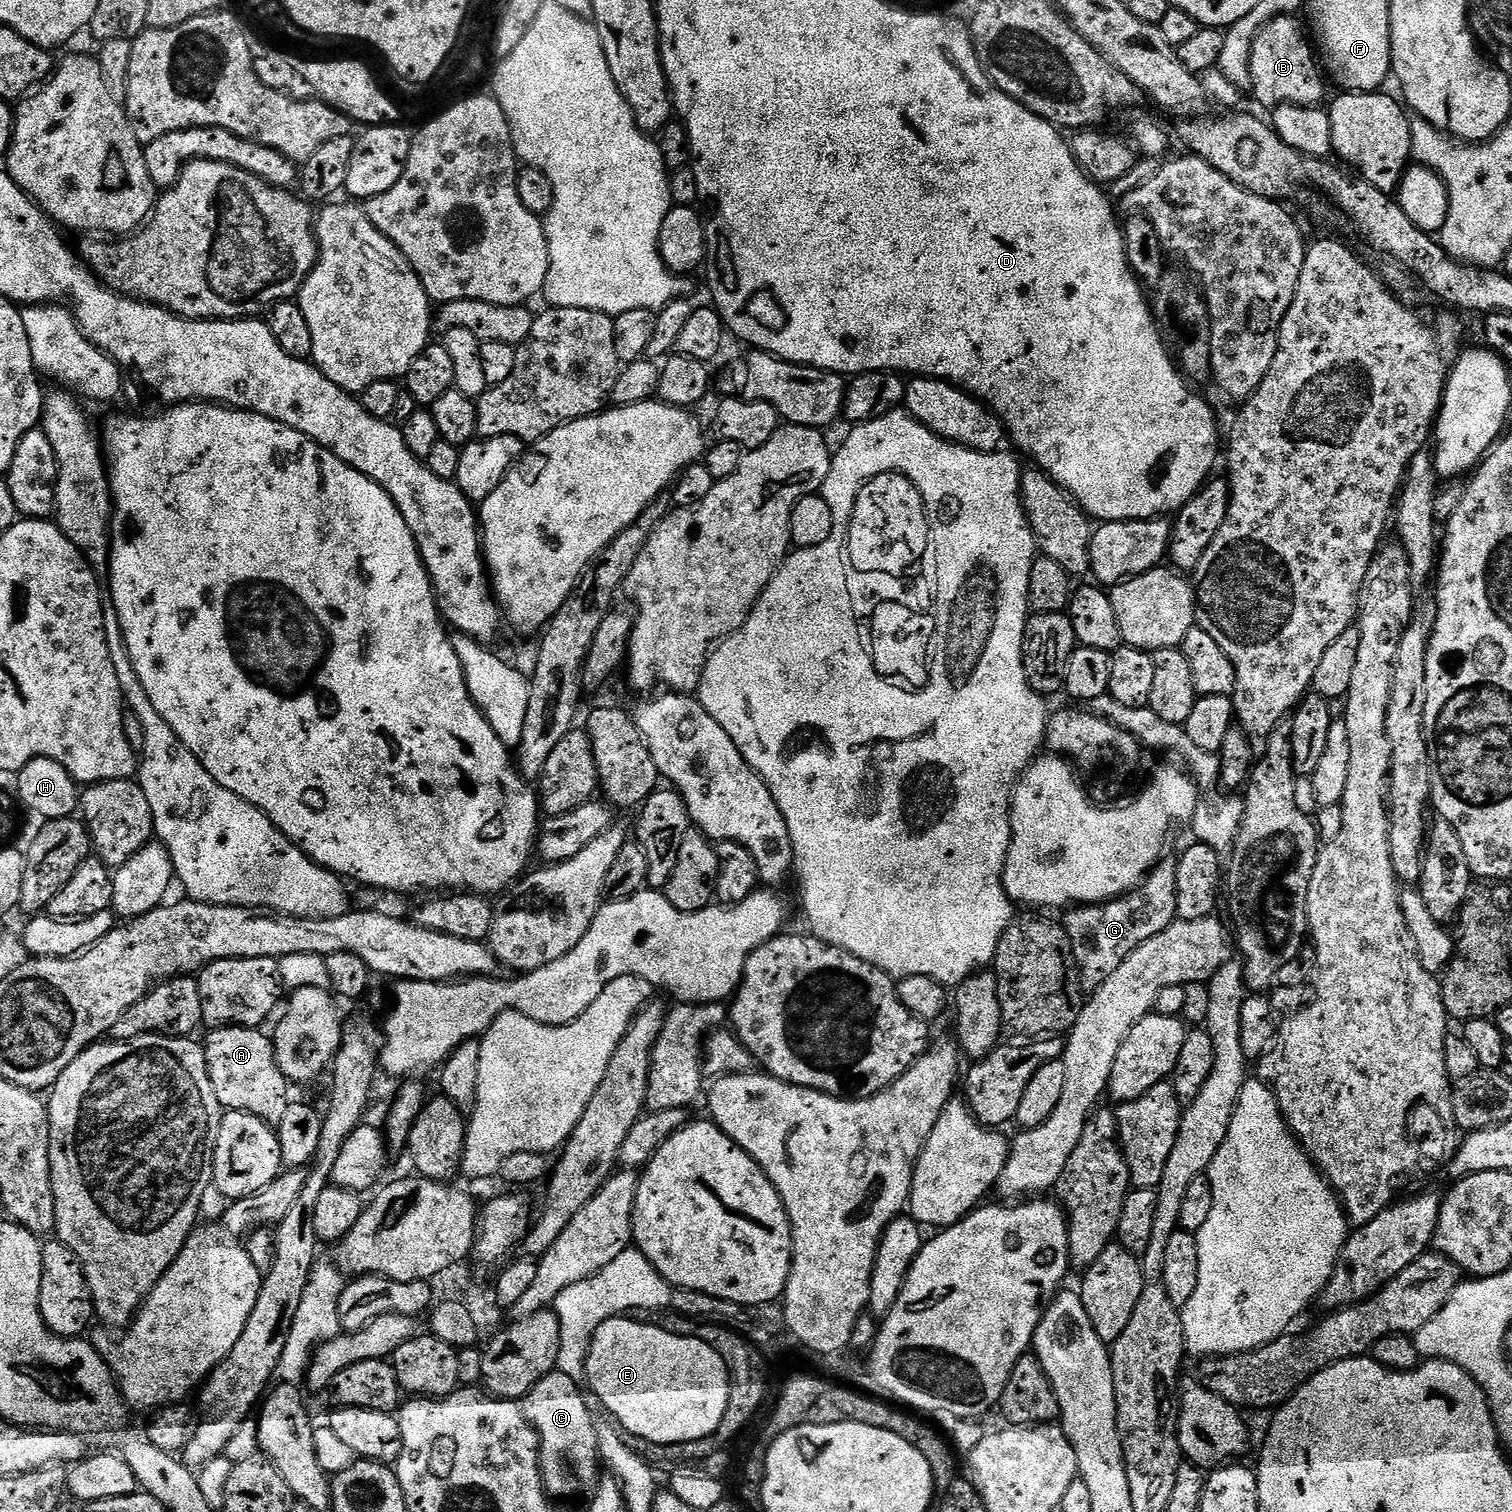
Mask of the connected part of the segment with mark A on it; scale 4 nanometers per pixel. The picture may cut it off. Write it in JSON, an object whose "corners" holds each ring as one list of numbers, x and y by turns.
{"corners":[[213,1028,202,1040,202,1047,210,1082,214,1086,214,1094,218,1094,221,1109,249,1112,276,1126,290,1103,290,1081,276,1061,273,1037,262,1033,260,1028]]}

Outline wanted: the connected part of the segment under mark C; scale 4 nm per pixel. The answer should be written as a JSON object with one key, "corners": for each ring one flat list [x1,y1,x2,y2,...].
{"corners":[[554,1370,529,1390,522,1407,540,1435,540,1475,544,1478,545,1491,557,1501,591,1500,600,1489,602,1445,594,1432,594,1419,587,1409,585,1389,576,1384,574,1378,566,1378,566,1374]]}

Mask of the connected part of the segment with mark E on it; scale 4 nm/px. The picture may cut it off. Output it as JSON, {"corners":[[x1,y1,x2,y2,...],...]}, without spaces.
{"corners":[[623,1315,613,1316,612,1319,602,1322,602,1326,598,1326,598,1330,592,1336,592,1345,588,1351,588,1379,586,1381,591,1395,598,1397,604,1404,606,1410,612,1414,616,1414,618,1416,618,1422,622,1422,622,1425,631,1434,636,1434,640,1438,649,1439,652,1443,661,1445,685,1444,686,1442,694,1442,707,1436,713,1436,718,1430,718,1426,722,1422,722,1418,732,1402,732,1381,728,1371,728,1364,721,1358,719,1350,712,1347,709,1341,699,1340,696,1336,679,1336,678,1333,668,1332,655,1322,643,1324,640,1320,632,1319,636,1318,625,1318]]}

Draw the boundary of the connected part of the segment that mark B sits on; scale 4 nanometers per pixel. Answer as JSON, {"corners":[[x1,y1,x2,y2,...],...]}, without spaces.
{"corners":[[1299,15,1274,18,1260,31,1252,51,1250,92,1256,95,1258,103,1265,104,1265,109,1271,110,1277,104,1323,105,1324,95,1328,92,1327,83,1329,81,1310,39,1309,29]]}

